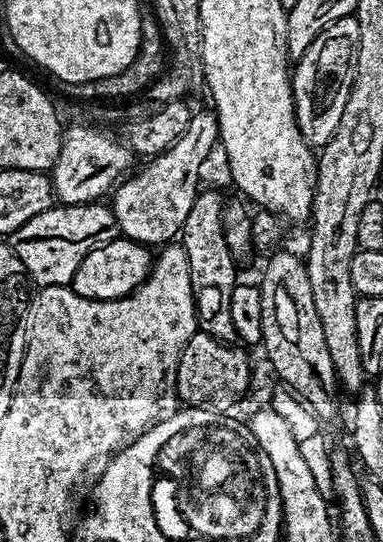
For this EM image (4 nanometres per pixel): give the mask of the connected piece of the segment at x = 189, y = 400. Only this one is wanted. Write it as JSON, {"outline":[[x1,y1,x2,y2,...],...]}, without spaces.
{"outline":[[196,332,184,344,180,352,180,360,176,368,176,384,178,385,178,397,187,407,206,408,210,402,225,402,231,404,237,401,251,385,251,359,245,349,237,350,237,345,217,342,212,336]]}

